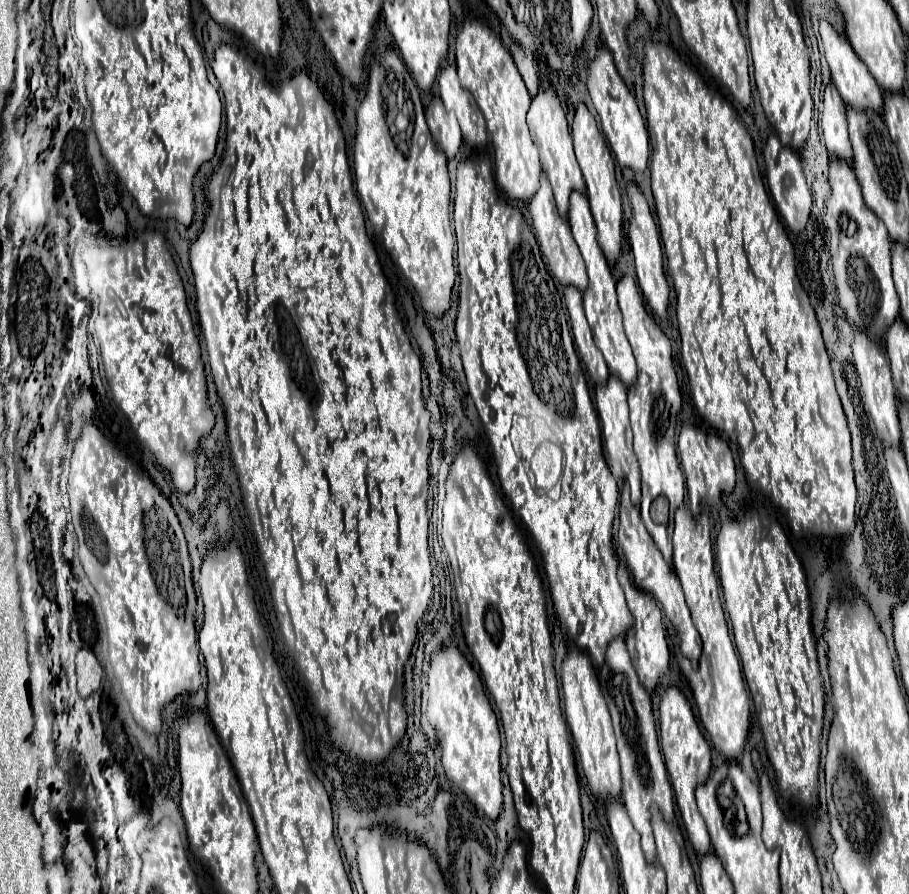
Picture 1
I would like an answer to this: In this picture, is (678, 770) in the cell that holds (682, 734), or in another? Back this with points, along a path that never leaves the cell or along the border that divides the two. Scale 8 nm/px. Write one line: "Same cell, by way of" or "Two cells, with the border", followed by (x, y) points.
Same cell, by way of (680, 753)

